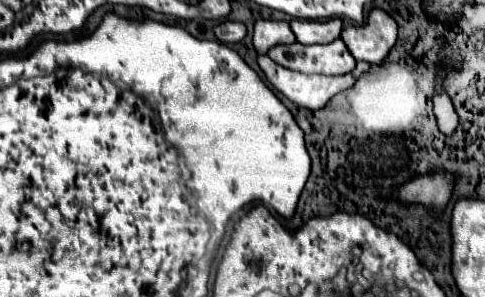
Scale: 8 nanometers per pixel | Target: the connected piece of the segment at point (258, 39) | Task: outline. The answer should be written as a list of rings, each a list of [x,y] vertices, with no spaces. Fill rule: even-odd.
[[[257,20],[253,28],[253,48],[257,54],[267,54],[267,50],[275,44],[293,44],[295,34],[291,32],[287,22],[273,20]]]

